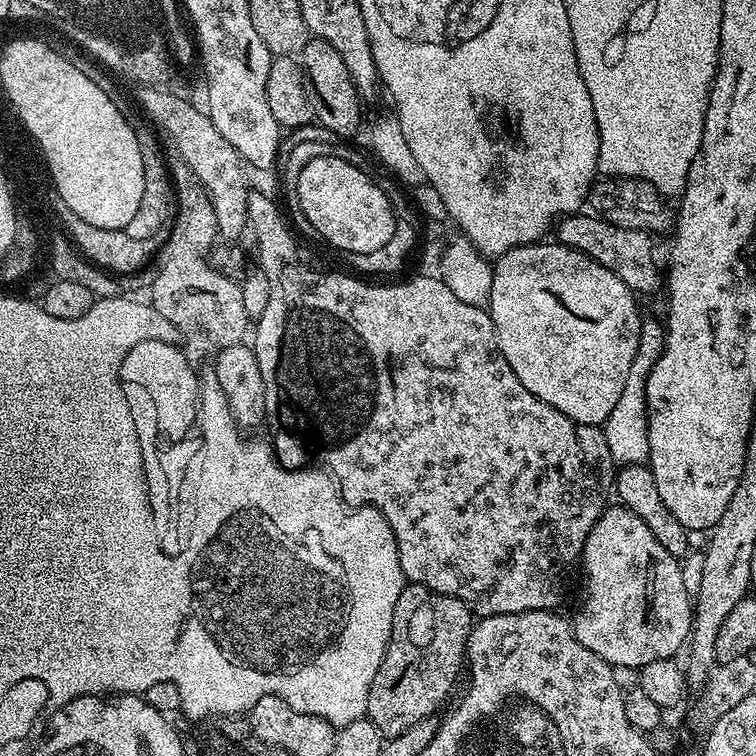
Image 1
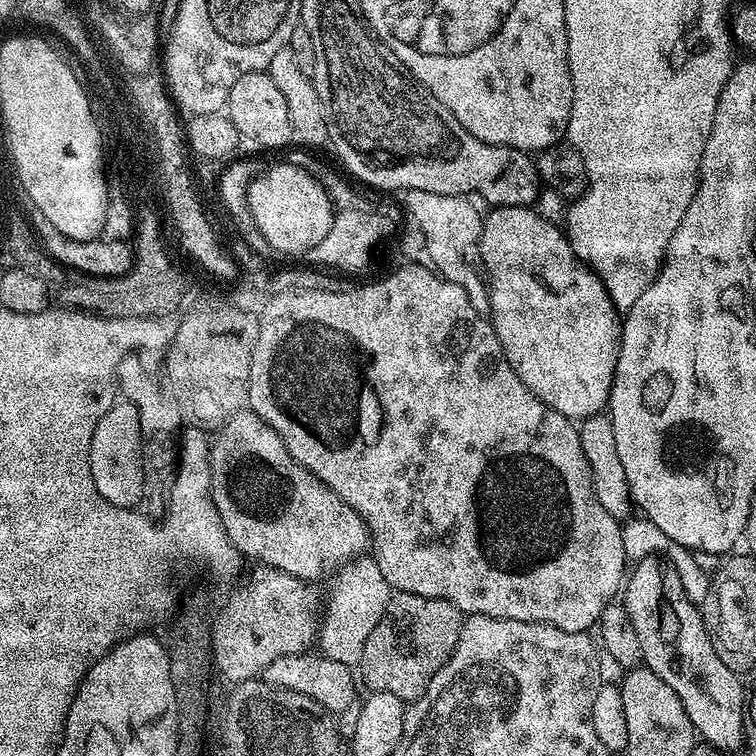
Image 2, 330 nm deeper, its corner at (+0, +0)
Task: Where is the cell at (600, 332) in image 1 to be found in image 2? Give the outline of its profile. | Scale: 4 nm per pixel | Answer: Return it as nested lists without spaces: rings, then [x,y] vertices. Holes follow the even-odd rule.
[[[493,207],[488,215],[483,217],[478,228],[478,260],[484,263],[486,271],[492,275],[490,280],[490,319],[495,327],[498,338],[504,347],[508,361],[512,363],[513,370],[522,378],[525,386],[534,393],[546,406],[558,410],[573,422],[585,420],[587,416],[599,416],[609,407],[612,399],[612,383],[616,377],[616,363],[620,357],[620,334],[622,331],[622,316],[613,304],[606,286],[600,281],[600,275],[593,272],[584,261],[574,254],[571,242],[567,235],[560,232],[544,216],[536,213],[535,207],[526,208],[501,208]]]

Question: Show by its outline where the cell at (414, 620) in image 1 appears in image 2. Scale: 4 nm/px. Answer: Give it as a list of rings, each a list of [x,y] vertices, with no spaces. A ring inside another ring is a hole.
[[[396,592],[389,599],[388,610],[378,622],[378,626],[370,630],[366,646],[362,646],[358,675],[364,680],[365,689],[394,694],[394,698],[405,702],[424,696],[434,674],[442,670],[454,646],[458,646],[465,619],[465,613],[445,600]]]

